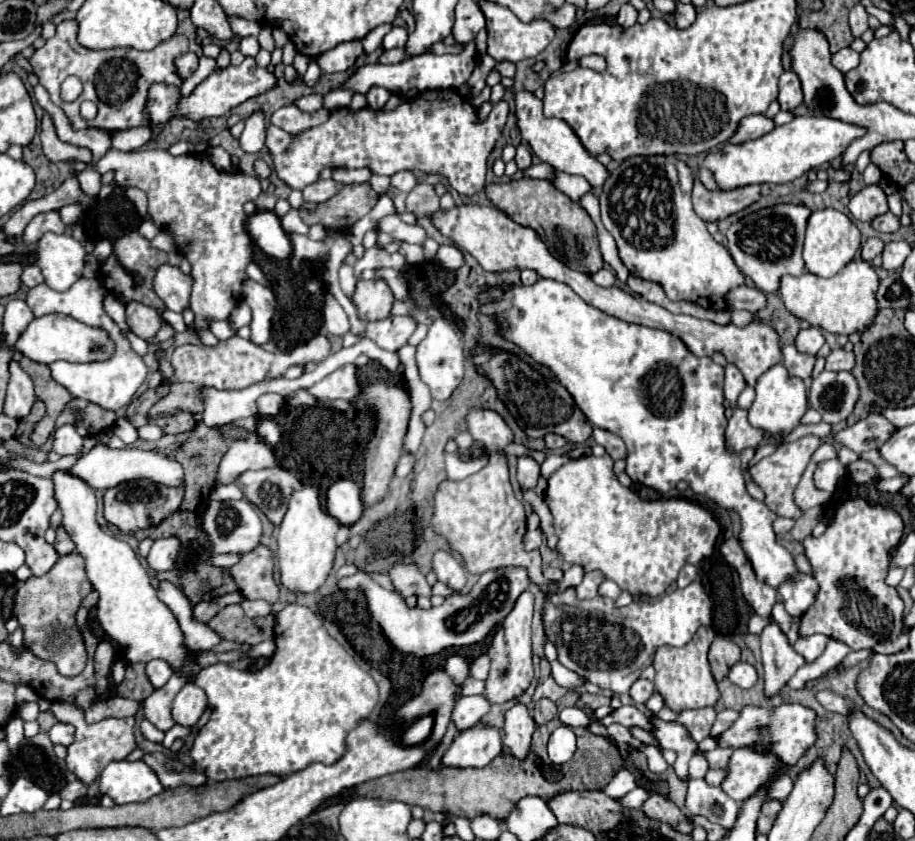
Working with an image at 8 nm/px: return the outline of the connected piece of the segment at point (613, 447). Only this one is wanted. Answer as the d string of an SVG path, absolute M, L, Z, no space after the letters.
M593 427L593 439L595 439L599 445L603 445L613 459L625 459L625 457L627 457L627 447L625 447L623 439L619 439L615 433L609 433L609 431L605 431L605 429Z

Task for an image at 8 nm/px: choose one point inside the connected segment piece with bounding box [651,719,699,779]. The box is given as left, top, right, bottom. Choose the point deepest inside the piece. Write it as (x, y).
(671, 736)

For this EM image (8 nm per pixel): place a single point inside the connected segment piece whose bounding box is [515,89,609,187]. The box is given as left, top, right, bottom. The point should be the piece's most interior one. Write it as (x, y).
(553, 141)

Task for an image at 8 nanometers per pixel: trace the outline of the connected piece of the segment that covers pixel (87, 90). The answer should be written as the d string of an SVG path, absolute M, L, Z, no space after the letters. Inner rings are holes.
M61 21L57 25L57 33L45 41L41 49L33 53L29 59L35 75L39 77L39 83L47 89L51 95L51 101L59 105L67 117L71 119L75 129L85 129L85 127L97 127L105 131L119 131L119 129L129 129L129 127L139 127L147 125L147 117L141 113L145 107L147 91L153 83L171 83L171 85L181 85L181 77L175 73L173 57L189 51L189 41L185 35L173 35L171 39L159 43L159 47L151 51L137 51L137 49L87 49L77 43L77 23L75 21ZM67 75L77 75L83 83L83 95L73 101L65 103L59 95L59 87ZM83 101L93 101L99 109L97 117L93 121L85 121L79 115L79 105Z

